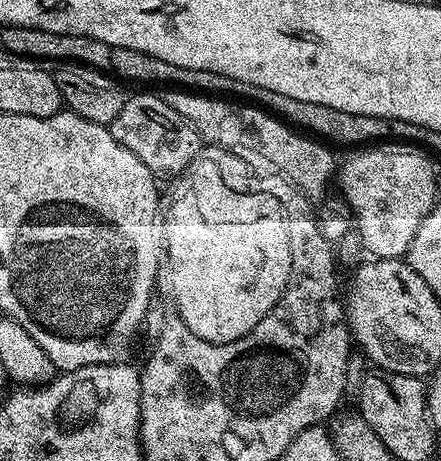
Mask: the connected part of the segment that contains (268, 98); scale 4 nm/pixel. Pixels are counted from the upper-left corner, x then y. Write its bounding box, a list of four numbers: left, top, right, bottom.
[110,46,384,148]

